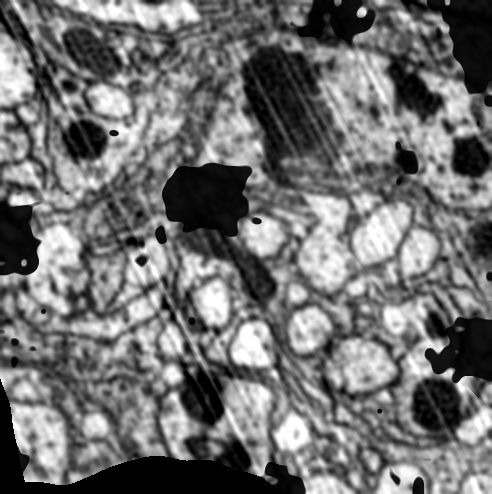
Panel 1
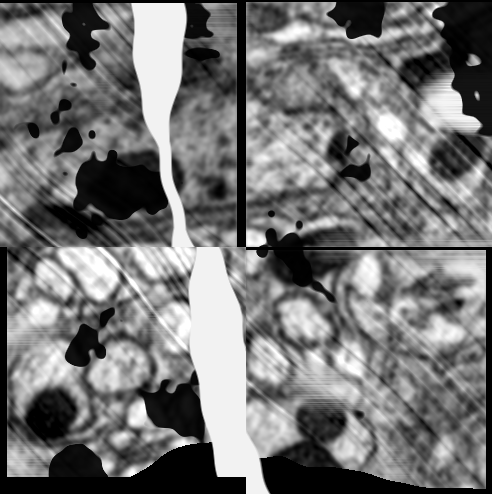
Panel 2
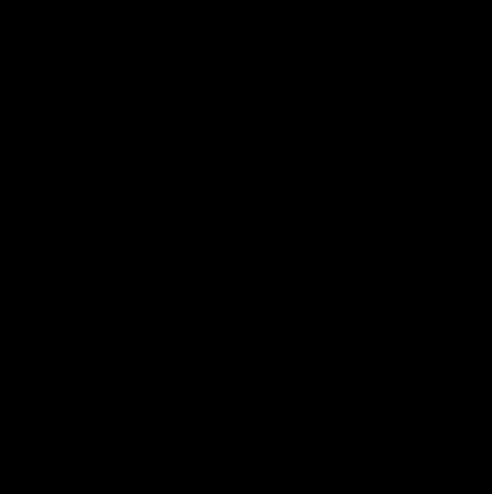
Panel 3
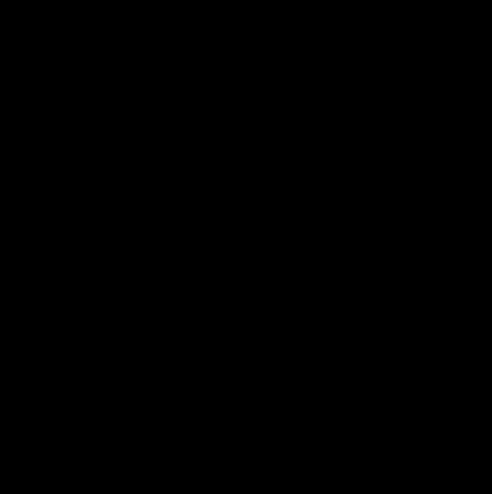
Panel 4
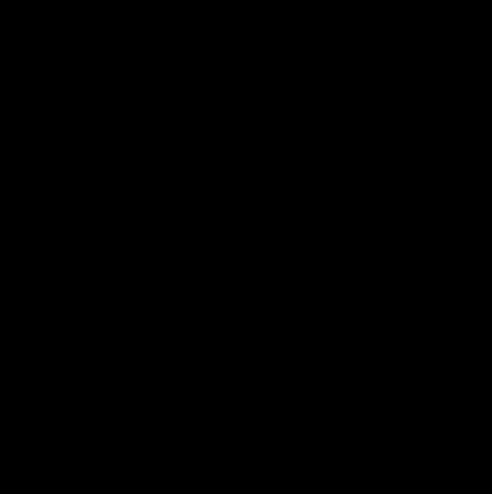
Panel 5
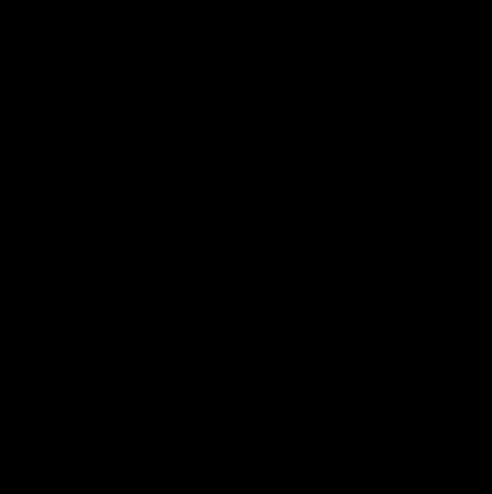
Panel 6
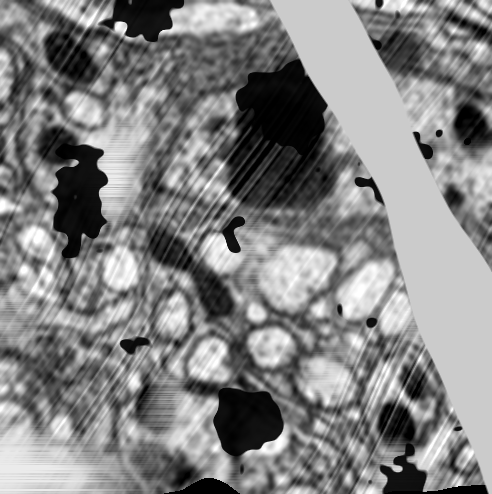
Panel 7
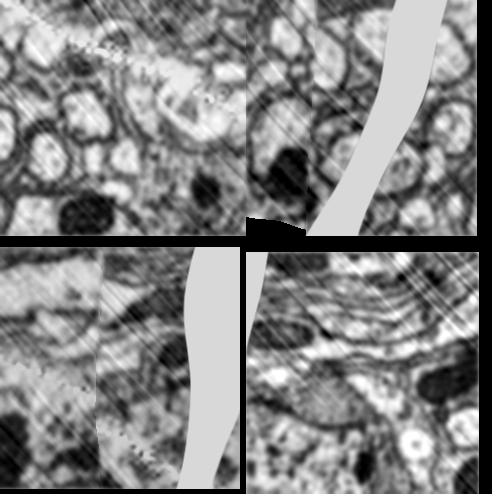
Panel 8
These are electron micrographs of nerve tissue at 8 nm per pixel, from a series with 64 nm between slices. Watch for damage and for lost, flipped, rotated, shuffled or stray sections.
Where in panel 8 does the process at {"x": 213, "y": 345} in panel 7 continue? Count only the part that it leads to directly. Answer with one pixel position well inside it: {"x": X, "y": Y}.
{"x": 46, "y": 159}

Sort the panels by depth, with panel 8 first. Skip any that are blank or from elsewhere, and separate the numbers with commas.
8, 2, 1, 7

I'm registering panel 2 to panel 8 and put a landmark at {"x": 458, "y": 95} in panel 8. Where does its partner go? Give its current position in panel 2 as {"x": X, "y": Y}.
{"x": 182, "y": 294}

